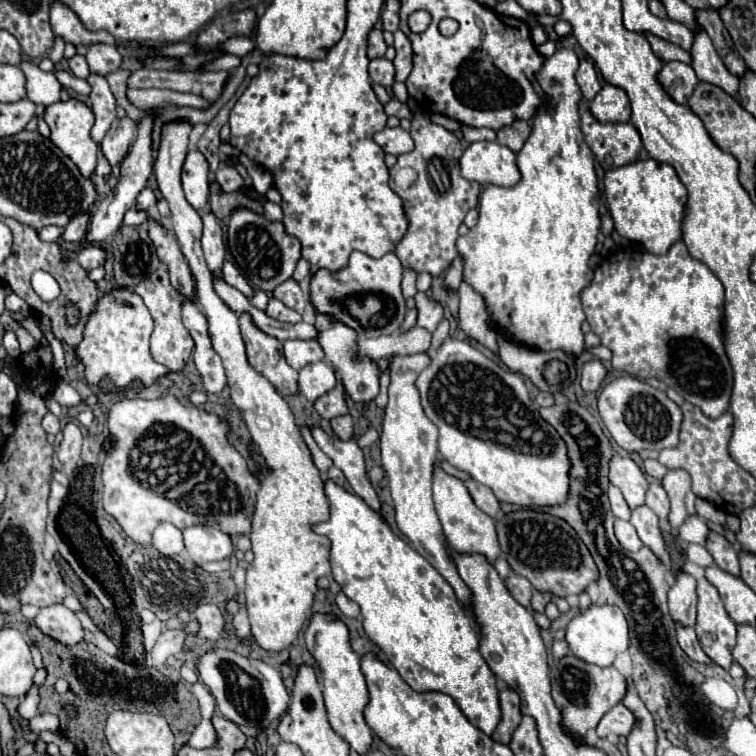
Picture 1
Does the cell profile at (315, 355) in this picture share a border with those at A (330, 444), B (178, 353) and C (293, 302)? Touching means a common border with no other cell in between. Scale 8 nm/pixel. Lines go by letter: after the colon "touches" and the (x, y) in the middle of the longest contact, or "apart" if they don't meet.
A: apart
B: apart
C: apart

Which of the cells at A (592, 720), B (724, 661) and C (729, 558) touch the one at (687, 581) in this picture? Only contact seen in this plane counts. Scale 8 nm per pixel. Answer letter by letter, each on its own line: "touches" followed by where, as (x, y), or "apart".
A: apart
B: touches (696, 604)
C: apart

